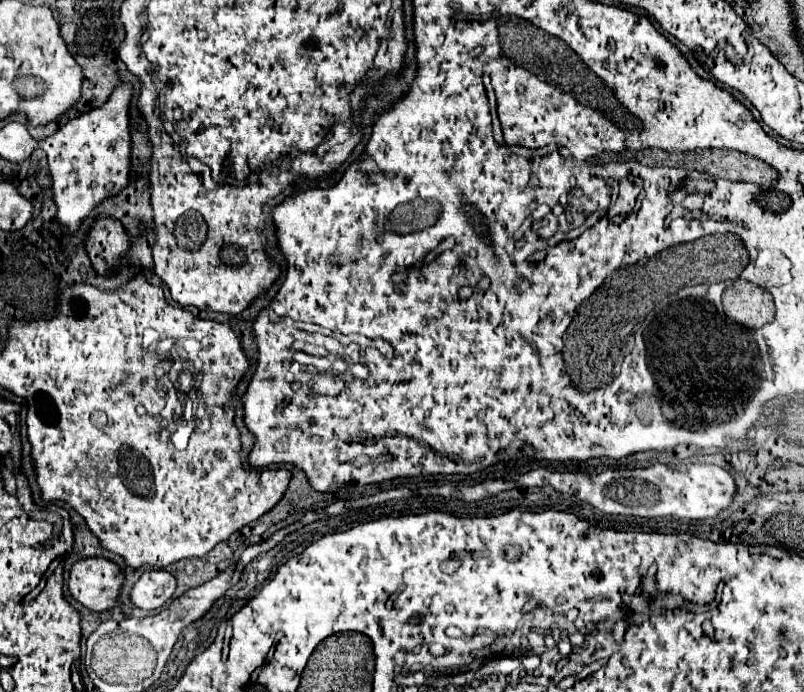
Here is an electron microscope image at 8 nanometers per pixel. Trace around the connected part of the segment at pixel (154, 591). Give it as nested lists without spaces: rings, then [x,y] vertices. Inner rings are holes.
[[[149,569],[143,571],[137,583],[131,587],[129,601],[139,609],[159,609],[171,599],[175,587],[177,581],[171,573],[163,569]]]

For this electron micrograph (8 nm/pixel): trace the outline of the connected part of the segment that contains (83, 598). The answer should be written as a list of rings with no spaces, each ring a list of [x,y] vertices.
[[[87,557],[71,567],[69,593],[91,611],[107,611],[117,605],[123,581],[125,575],[113,561],[105,557]]]

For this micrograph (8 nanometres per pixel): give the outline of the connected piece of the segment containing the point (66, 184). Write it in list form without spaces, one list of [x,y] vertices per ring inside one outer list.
[[[131,85],[117,87],[109,101],[85,115],[71,119],[55,135],[39,141],[49,157],[53,177],[53,201],[57,203],[57,217],[73,233],[81,219],[87,217],[105,197],[119,193],[129,183],[129,101]]]

